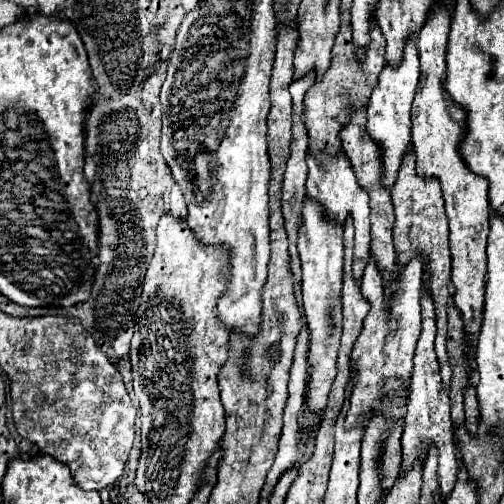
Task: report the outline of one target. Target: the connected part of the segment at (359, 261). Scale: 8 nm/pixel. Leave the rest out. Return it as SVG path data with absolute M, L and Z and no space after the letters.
M322 154L318 166L318 160L308 156L308 180L306 190L308 198L314 198L318 206L322 208L322 214L340 226L344 226L346 218L352 216L354 228L356 228L356 240L354 240L354 278L358 282L362 280L362 270L366 268L366 262L370 260L370 208L368 208L368 194L358 186L356 176L352 172L352 166L344 154L340 156L326 156Z

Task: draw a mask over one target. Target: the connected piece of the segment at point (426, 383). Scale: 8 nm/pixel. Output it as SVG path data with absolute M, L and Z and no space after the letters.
M424 282L424 292L422 292L422 334L416 346L416 356L414 356L414 372L412 372L412 388L410 388L410 400L408 400L408 414L406 414L406 428L402 436L402 474L412 470L412 466L418 460L426 460L430 446L438 448L438 482L440 482L440 496L442 502L444 498L450 496L450 490L454 488L456 476L458 476L458 458L454 450L454 432L452 432L452 420L450 420L450 400L448 392L442 390L442 380L440 380L440 368L436 362L436 352L434 352L434 336L436 336L436 322L434 322L434 306L432 298L426 292L426 282Z

